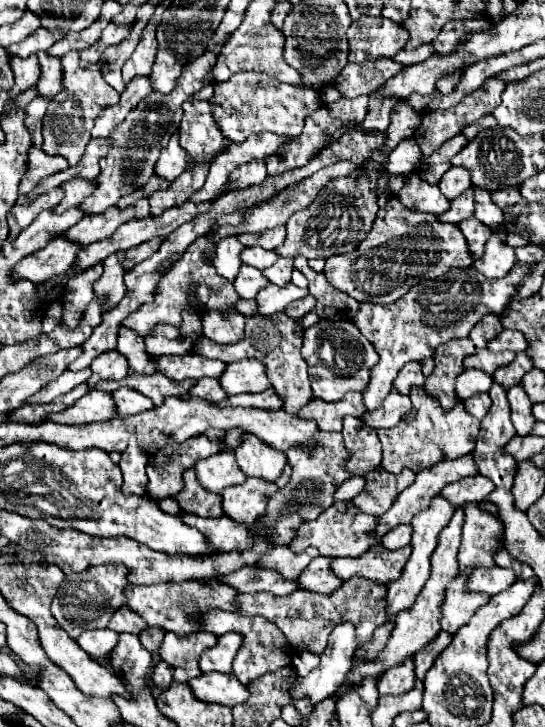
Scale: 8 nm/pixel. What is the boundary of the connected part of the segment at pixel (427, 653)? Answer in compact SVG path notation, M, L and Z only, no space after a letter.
M426 645L424 649L420 649L420 653L416 653L414 655L414 663L416 663L416 677L418 679L422 679L424 677L424 673L432 667L432 663L434 663L434 659L438 657L438 653L436 651L432 651L430 649L430 645Z

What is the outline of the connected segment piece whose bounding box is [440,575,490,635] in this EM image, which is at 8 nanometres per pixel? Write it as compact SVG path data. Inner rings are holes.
M458 575L446 589L444 605L442 605L442 617L440 625L448 633L456 633L464 623L470 621L470 617L484 605L488 603L490 595L486 593L474 593L466 589L466 577Z

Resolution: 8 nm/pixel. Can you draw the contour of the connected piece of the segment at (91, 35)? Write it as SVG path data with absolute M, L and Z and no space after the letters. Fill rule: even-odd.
M100 17L98 21L94 21L94 23L92 23L90 27L86 27L84 31L80 31L80 33L70 33L70 35L68 35L68 41L70 41L72 49L84 49L84 47L96 43L96 41L100 39L102 29L104 29L108 23L110 23L108 19L102 19L102 17Z

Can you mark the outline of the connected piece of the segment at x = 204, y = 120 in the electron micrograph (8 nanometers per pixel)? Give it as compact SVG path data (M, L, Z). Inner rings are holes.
M188 99L178 131L180 145L190 153L190 161L210 161L224 149L224 137L216 121L212 121L212 101Z

